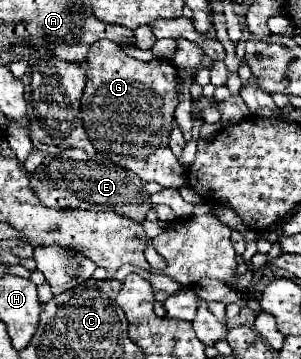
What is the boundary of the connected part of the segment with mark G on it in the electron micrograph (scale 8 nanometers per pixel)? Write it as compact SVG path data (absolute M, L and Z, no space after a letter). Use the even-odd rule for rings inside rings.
M99 40L93 44L89 52L87 64L87 86L81 98L81 116L87 130L89 140L97 148L99 154L107 156L109 160L117 160L123 168L129 168L145 182L157 182L163 188L181 188L187 184L185 168L173 156L169 148L169 132L173 128L173 112L177 106L177 70L165 60L151 60L149 64L139 62L127 56L117 44L111 40Z

